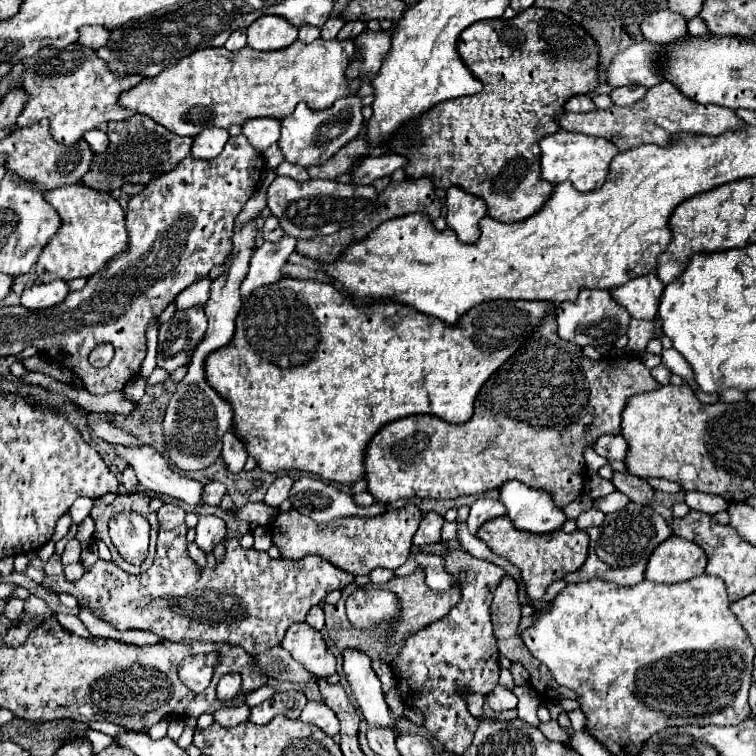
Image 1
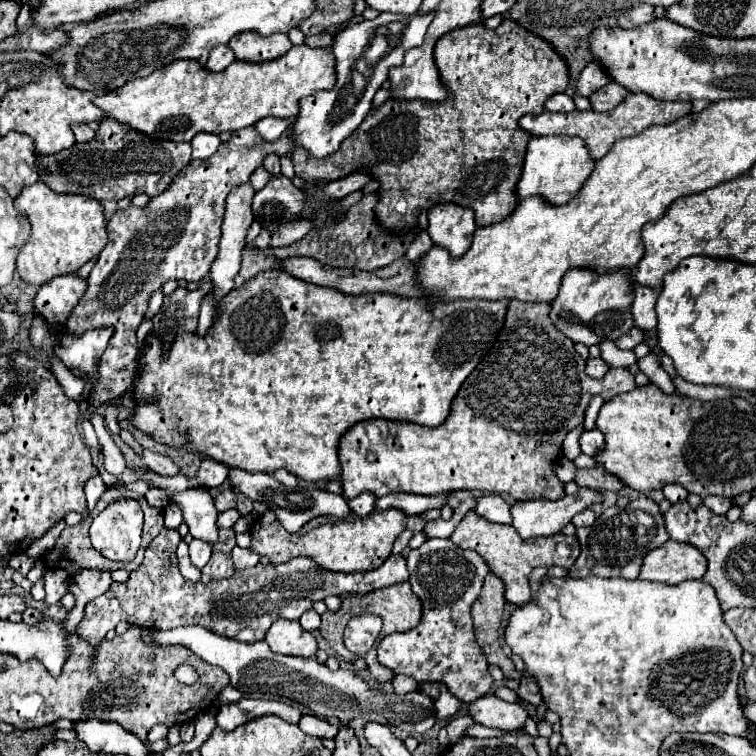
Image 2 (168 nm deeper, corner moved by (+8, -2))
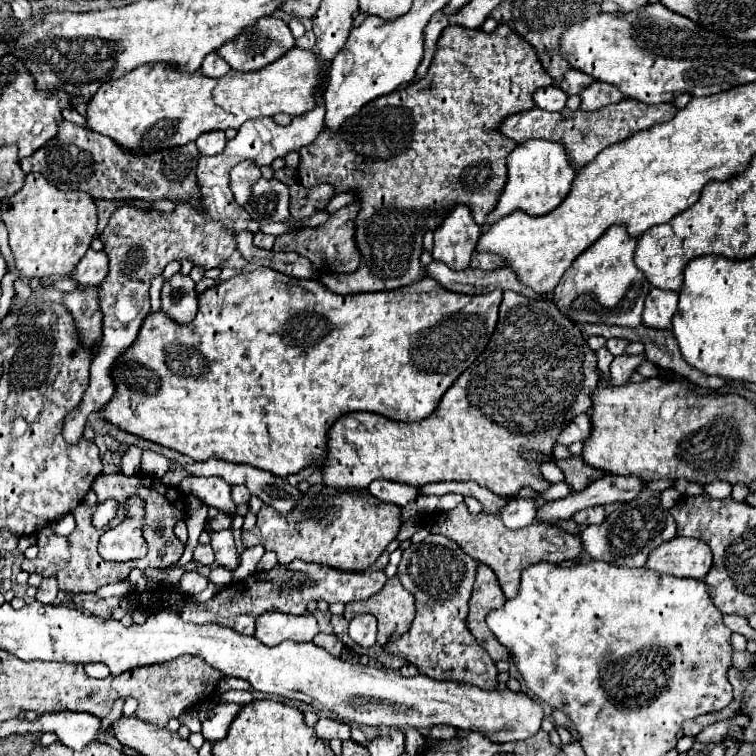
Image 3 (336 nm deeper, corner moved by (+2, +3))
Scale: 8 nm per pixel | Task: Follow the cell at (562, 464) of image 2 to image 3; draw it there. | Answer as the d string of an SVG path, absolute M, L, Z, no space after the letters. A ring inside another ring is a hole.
M547 461L547 463L541 465L541 475L543 475L547 481L551 481L551 483L559 483L559 481L565 479L565 473L557 467L557 463L553 465L551 461Z

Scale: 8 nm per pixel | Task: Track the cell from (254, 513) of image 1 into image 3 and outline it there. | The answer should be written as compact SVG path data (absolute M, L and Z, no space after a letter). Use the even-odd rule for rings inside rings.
M221 511L215 519L211 519L209 525L213 531L221 531L221 529L231 529L231 523L233 523L233 515L227 511Z

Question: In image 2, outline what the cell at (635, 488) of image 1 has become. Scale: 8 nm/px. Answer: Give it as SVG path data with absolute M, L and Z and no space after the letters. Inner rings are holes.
M601 466L597 468L589 468L589 470L577 470L575 474L575 484L577 486L587 486L587 488L593 488L593 490L599 490L599 492L605 492L605 490L621 490L623 488L623 482L609 474L607 470L603 470Z

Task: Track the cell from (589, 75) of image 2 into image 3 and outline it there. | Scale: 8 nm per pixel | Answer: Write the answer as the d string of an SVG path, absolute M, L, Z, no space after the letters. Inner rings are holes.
M569 69L569 73L565 73L565 79L561 83L561 89L565 89L565 93L569 95L575 95L575 93L581 93L585 87L589 87L595 79L581 73L579 69Z

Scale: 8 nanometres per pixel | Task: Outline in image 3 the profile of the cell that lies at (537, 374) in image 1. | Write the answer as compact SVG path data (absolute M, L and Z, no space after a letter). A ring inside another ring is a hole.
M505 291L499 323L487 349L449 387L437 411L419 423L399 423L365 411L343 415L329 431L329 459L323 467L323 479L337 489L363 489L375 479L387 479L413 487L435 481L475 481L497 495L517 495L523 485L529 485L543 493L551 487L539 471L543 461L523 459L521 451L535 451L545 457L553 453L557 435L571 417L589 409L591 393L599 383L595 369L597 357L587 347L581 329L551 299L531 299L523 293Z

